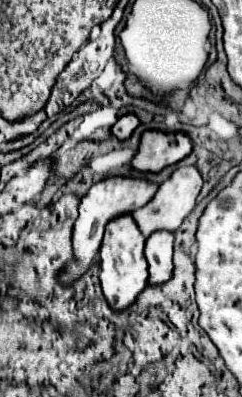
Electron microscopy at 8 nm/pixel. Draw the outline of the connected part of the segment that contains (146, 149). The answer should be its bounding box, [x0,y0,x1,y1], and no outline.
[131,130,193,172]

